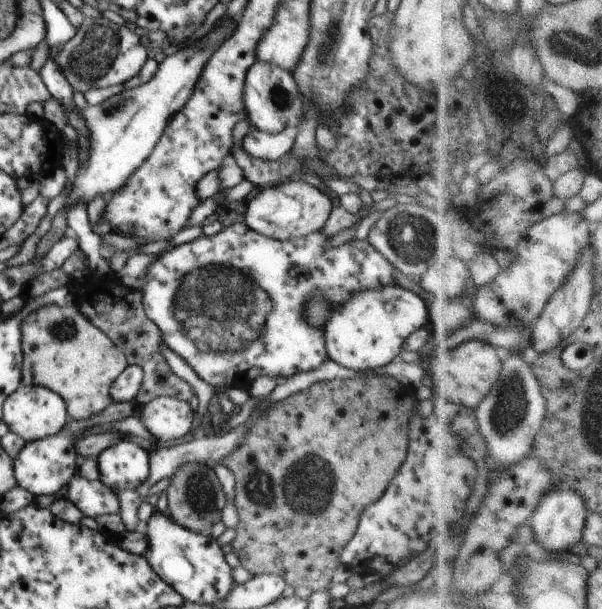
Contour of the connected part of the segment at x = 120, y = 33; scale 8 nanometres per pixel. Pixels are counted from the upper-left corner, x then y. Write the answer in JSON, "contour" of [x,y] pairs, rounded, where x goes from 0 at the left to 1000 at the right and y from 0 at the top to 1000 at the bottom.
{"contour":[[[174,28],[143,30],[125,48],[126,56],[113,69],[90,76],[85,90],[120,140],[121,149],[141,158],[151,148],[204,138],[223,128],[251,92],[223,51]]]}

